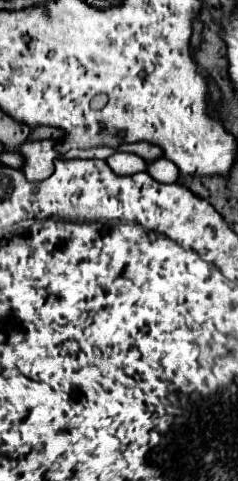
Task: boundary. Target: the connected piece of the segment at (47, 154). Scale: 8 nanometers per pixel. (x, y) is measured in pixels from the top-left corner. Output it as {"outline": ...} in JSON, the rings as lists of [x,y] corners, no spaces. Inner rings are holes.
{"outline":[[[25,141],[19,151],[25,155],[25,165],[23,165],[23,173],[29,181],[41,181],[45,177],[49,177],[53,173],[53,161],[57,157],[63,157],[59,155],[57,151],[57,143],[59,141]]]}

